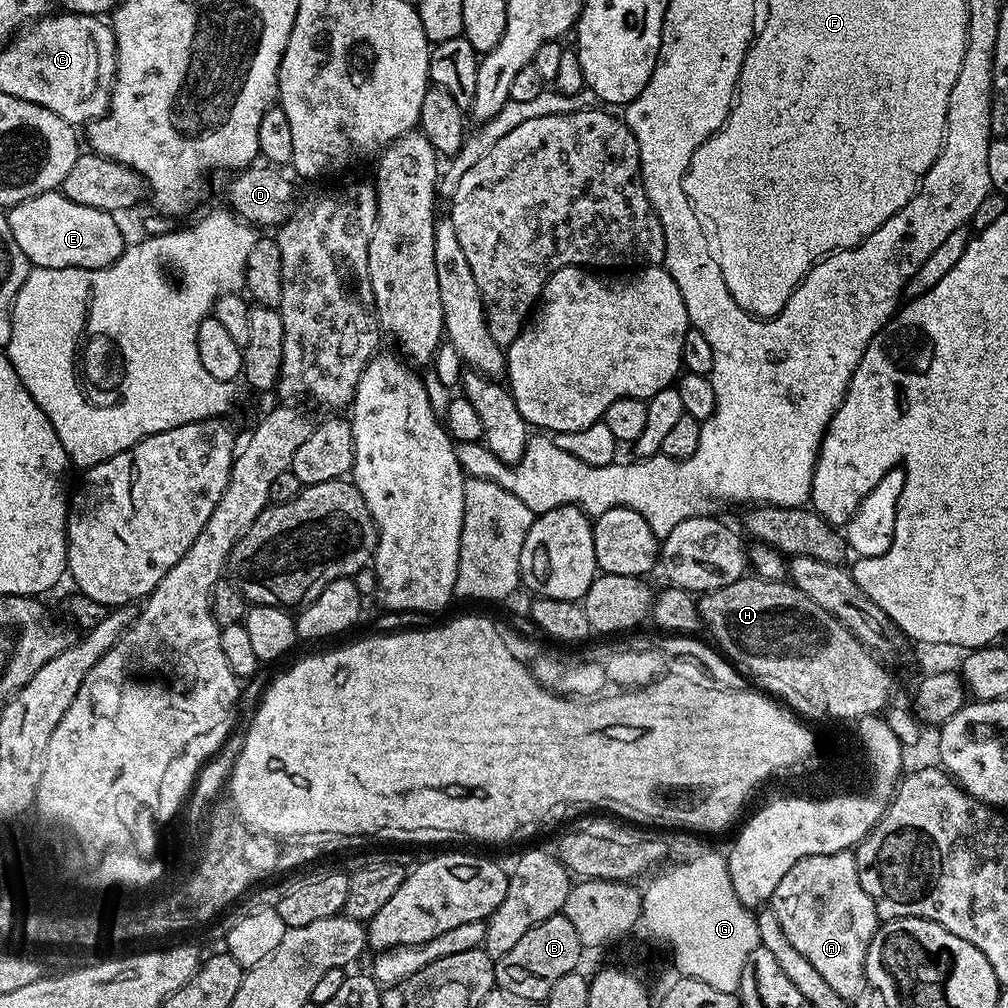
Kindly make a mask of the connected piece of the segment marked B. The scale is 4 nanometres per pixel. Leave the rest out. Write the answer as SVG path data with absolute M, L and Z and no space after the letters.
M563 914L546 918L546 922L526 930L522 939L495 961L496 988L523 1000L547 1001L550 990L554 990L554 982L558 982L562 974L570 974L581 967L580 952L582 945L570 918Z

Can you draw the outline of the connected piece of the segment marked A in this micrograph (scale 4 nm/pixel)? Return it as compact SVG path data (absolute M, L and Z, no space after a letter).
M851 851L835 852L834 854L818 854L810 858L802 858L786 873L786 878L778 882L778 890L774 890L770 907L778 916L778 923L782 926L783 933L790 940L794 950L822 974L827 985L836 991L843 1000L852 1002L864 989L864 963L866 950L874 938L878 927L876 907L862 890L862 882L858 882L858 866L855 855Z

